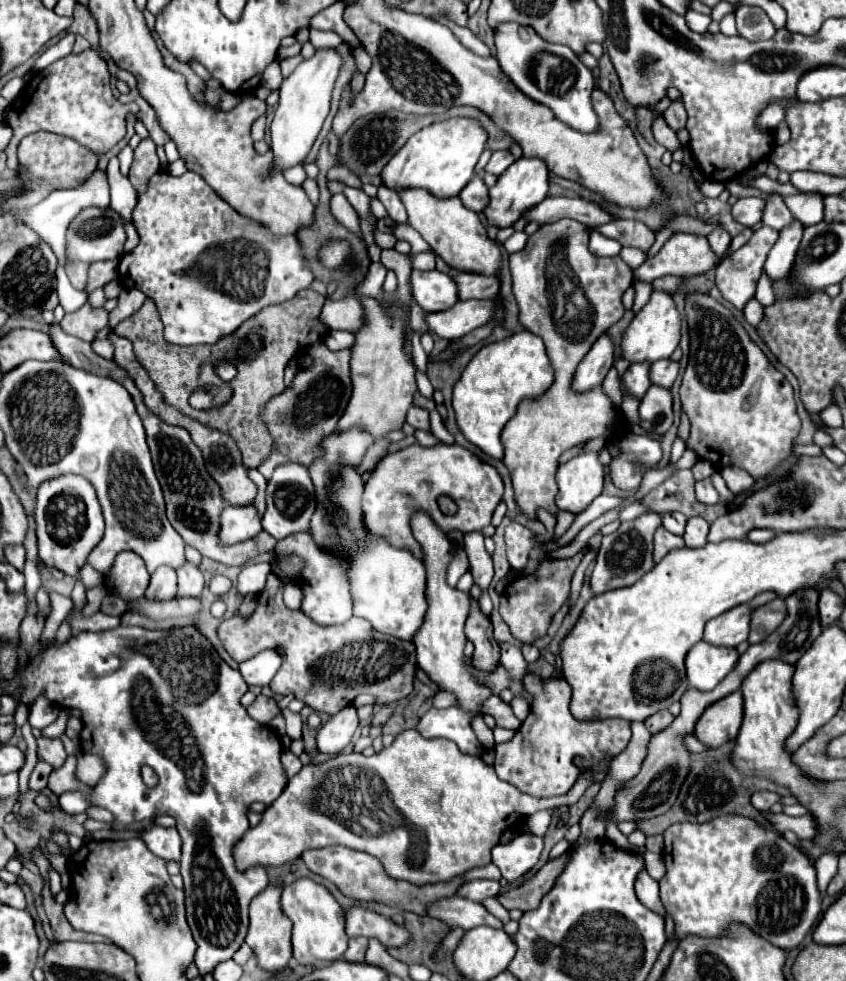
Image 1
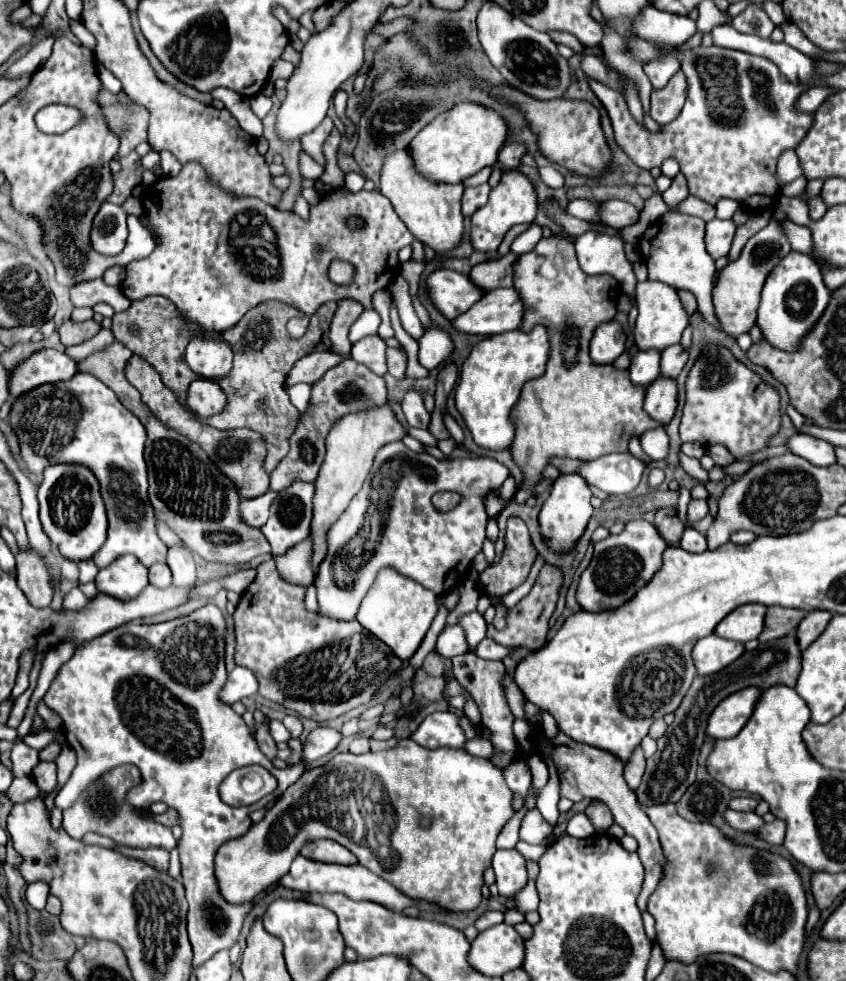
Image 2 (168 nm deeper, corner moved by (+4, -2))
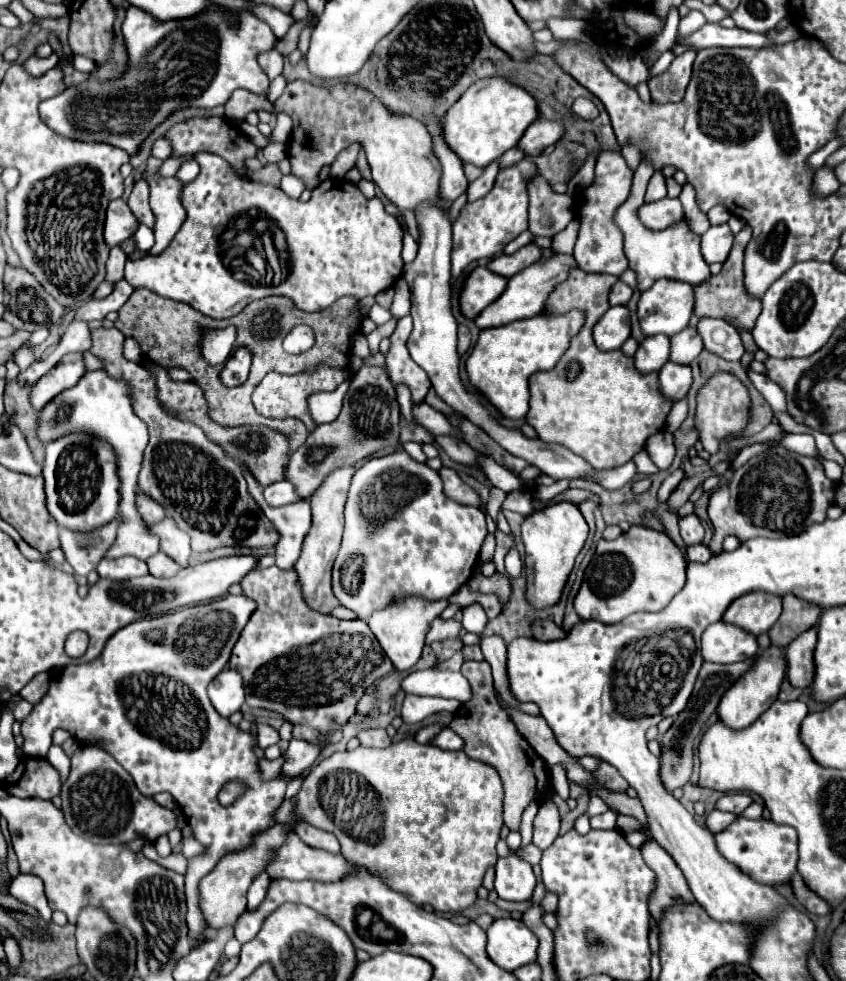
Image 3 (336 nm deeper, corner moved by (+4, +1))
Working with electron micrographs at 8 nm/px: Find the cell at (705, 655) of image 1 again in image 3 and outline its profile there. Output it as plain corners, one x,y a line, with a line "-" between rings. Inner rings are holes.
726,621
712,623
702,637
702,657
712,663
738,663
758,653
756,635

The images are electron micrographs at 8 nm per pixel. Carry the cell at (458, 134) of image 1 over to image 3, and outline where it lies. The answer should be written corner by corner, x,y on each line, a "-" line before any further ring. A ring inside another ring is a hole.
486,77
476,81
442,117
444,137
448,137
452,151
464,163
474,163
476,167
490,165
490,161
500,159
504,151
516,147
528,125
536,119
536,99
524,87
504,77

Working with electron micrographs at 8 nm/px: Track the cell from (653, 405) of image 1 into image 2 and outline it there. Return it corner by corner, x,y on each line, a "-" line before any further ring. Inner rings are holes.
656,378
648,388
646,388
646,398
644,398
644,412
656,420
658,424
666,426
674,412
676,412
676,380
664,380

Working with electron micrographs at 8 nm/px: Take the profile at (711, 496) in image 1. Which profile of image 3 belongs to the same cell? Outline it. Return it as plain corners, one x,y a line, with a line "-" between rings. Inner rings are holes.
694,513
680,519
680,535
684,545
698,545
704,541
704,527
700,525
700,519

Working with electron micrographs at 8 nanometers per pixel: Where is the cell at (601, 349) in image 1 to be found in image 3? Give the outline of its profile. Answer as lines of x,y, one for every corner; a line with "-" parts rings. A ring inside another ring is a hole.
624,305
610,307
594,325
594,341
602,351
620,349
628,337
630,337
630,311

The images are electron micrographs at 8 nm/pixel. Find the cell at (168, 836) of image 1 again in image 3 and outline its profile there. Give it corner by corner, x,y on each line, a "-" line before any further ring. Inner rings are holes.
80,747
72,755
70,775
62,785
62,813
68,827
92,843
128,843
136,837
156,841
178,825
180,809
166,809
142,795
126,769
100,747

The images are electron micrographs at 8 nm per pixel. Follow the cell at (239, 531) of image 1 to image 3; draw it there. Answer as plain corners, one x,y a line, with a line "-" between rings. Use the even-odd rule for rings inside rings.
278,481
278,483
272,483
272,485
264,487
264,497
274,507
290,505
290,503
300,501
300,495
296,493
296,489
290,481

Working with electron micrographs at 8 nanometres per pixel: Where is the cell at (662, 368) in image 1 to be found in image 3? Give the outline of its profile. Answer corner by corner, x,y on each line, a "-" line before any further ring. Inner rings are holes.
686,327
682,333
676,333
670,339
670,343
672,343
670,359
676,363
692,363
704,349
702,337
698,335
696,327

